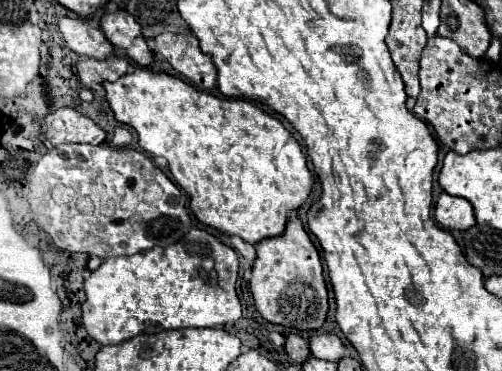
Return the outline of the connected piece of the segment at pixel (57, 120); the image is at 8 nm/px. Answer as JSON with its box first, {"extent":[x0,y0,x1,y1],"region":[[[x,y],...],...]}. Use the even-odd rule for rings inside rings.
{"extent":[46,107,106,147],"region":[[[60,107],[46,115],[46,139],[56,147],[62,143],[102,145],[106,133],[76,109]]]}

